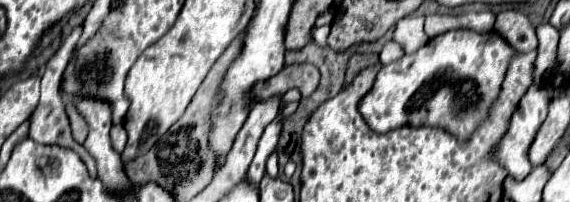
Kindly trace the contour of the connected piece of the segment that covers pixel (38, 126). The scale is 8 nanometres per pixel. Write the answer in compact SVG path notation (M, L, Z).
M77 25L77 27L63 39L61 47L53 53L53 57L49 57L47 69L45 69L45 73L43 73L43 77L41 77L39 105L35 107L35 111L33 111L31 117L29 117L29 137L31 137L33 141L41 143L41 145L55 145L55 141L59 141L61 147L69 147L69 149L73 149L73 151L81 157L81 161L87 165L87 171L89 171L89 173L97 173L97 169L95 169L95 159L83 149L83 145L79 145L79 143L73 141L73 137L71 137L69 119L67 119L67 113L65 113L65 99L61 97L61 91L59 91L61 73L63 73L63 69L65 69L65 65L67 65L67 61L69 61L69 57L71 57L71 53L73 53L73 49L75 49L81 33L83 33L83 25Z

